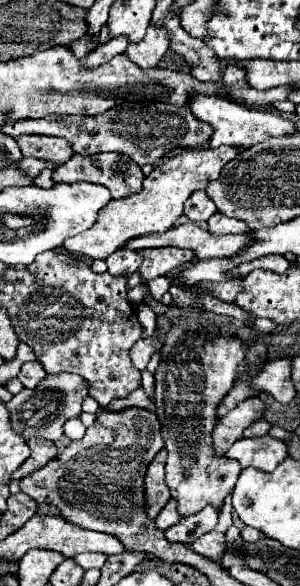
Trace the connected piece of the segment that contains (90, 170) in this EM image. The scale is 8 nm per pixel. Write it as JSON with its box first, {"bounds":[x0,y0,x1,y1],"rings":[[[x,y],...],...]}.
{"bounds":[53,153,143,199],"rings":[[[75,153],[67,163],[59,165],[53,173],[55,181],[63,181],[63,183],[77,183],[77,181],[89,181],[89,183],[99,183],[105,185],[111,191],[113,199],[121,199],[121,197],[129,197],[141,191],[141,183],[143,183],[143,171],[141,167],[131,161],[129,157],[123,157],[119,153],[99,153],[99,155],[91,155],[91,157],[83,157],[79,153]]]}

